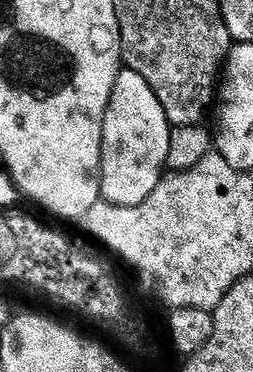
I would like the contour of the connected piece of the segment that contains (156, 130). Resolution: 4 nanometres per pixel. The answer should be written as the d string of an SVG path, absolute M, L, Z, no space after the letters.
M129 68L119 70L119 78L115 80L113 95L109 99L109 107L103 116L103 162L99 172L99 191L102 200L117 207L137 207L153 195L153 191L165 176L167 156L169 155L169 139L171 126L167 122L165 107L157 103L157 95L153 95L153 87L137 75L137 71Z

